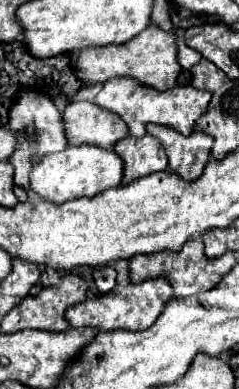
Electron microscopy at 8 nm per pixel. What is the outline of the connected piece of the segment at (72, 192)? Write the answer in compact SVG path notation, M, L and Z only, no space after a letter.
M69 145L61 153L45 155L31 171L31 187L37 195L53 203L63 203L77 197L93 197L99 191L117 187L123 179L123 159L113 149L95 145Z

